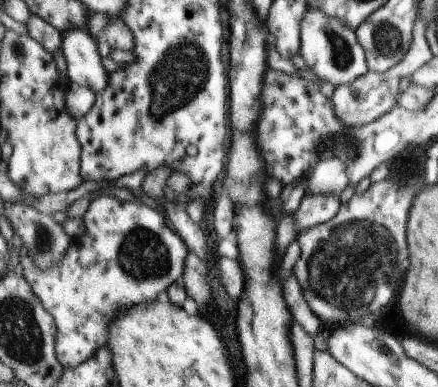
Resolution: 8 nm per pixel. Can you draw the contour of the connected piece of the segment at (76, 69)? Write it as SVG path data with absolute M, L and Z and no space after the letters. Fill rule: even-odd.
M70 29L62 35L62 51L67 66L69 81L76 81L94 93L104 93L108 87L106 67L98 51L96 37L89 29Z

